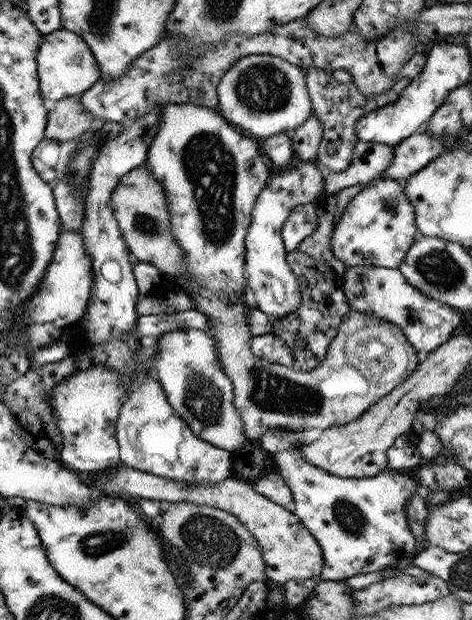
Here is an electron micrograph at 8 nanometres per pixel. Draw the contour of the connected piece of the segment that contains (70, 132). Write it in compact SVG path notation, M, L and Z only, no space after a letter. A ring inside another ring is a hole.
M79 94L57 101L47 112L43 139L68 141L84 132L98 132L105 121L89 115L79 100Z

